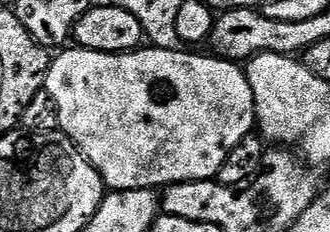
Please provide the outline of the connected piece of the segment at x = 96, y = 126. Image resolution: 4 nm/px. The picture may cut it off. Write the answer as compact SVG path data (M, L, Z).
M67 47L60 53L63 54L56 56L49 67L45 92L53 95L53 103L57 103L59 129L87 157L87 162L99 172L108 190L158 190L160 187L176 185L182 181L209 181L218 178L221 163L225 163L229 151L233 151L233 147L237 147L237 143L241 143L241 139L245 139L245 135L249 135L256 128L253 87L249 87L246 72L234 61L225 61L214 55L202 57L199 51L163 50L154 47L140 47L133 53L98 53L78 47Z

